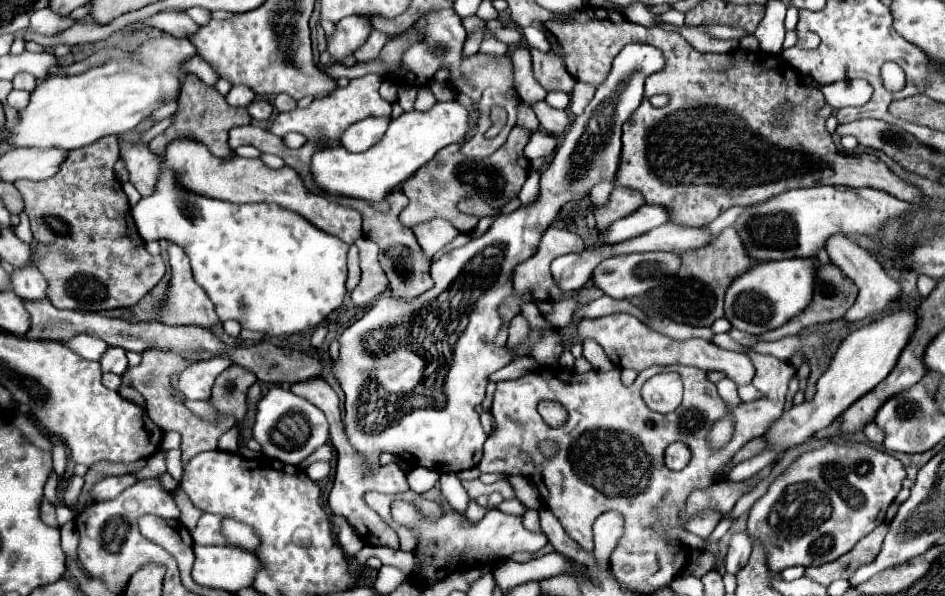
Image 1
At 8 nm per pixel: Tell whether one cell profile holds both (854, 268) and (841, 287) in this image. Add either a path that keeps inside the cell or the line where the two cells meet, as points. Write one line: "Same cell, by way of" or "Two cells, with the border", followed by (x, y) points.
Two cells, with the border (831, 263), (838, 266), (841, 272), (853, 280), (858, 288), (857, 299), (845, 314), (844, 319)

